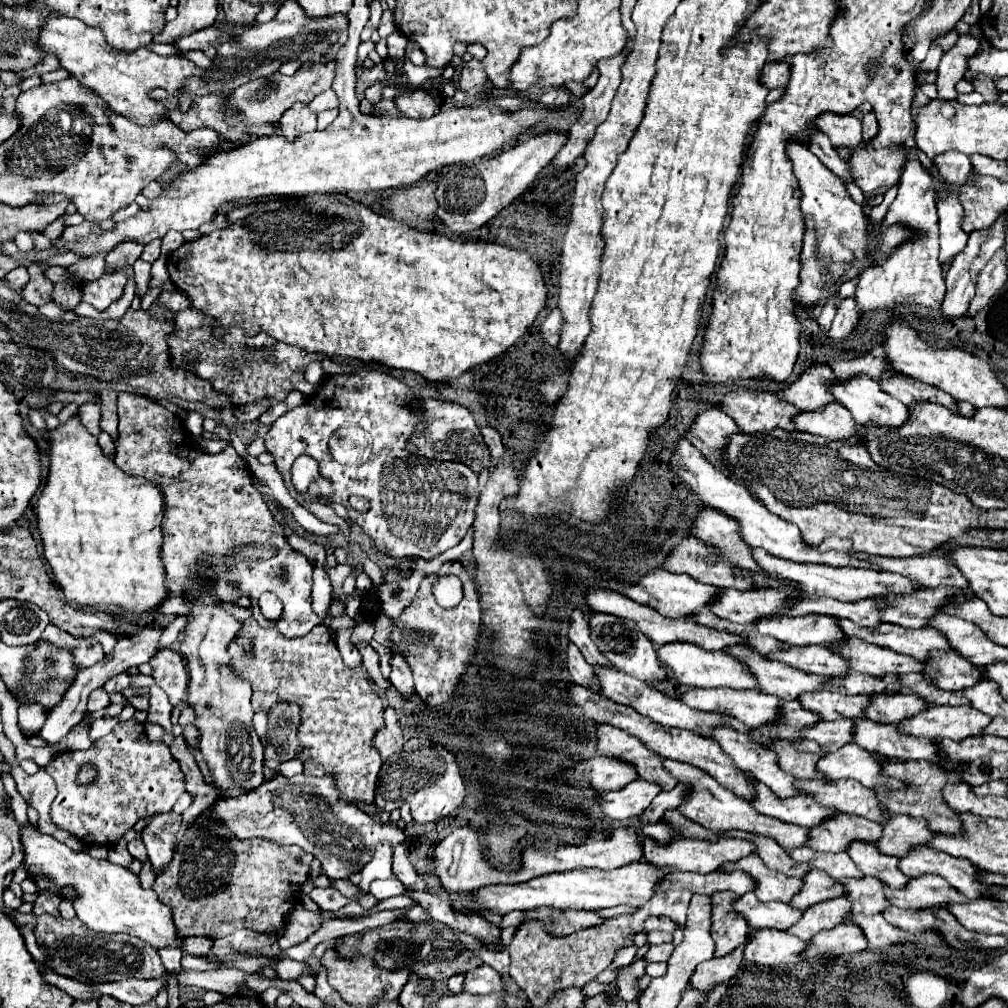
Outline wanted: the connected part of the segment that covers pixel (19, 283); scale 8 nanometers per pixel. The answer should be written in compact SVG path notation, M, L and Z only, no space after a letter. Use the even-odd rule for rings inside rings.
M18 267L18 269L10 271L10 273L4 277L4 281L6 281L6 287L10 287L10 289L16 291L16 293L22 293L24 285L30 281L30 275L28 275L26 269Z

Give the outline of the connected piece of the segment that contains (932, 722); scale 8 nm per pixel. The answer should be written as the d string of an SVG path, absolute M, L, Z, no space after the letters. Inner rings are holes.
M930 705L926 713L920 713L918 717L904 721L898 727L902 729L902 733L934 737L938 741L940 739L964 741L968 737L982 735L982 729L990 721L992 717L986 717L986 713L980 713L970 705L964 705L964 707Z

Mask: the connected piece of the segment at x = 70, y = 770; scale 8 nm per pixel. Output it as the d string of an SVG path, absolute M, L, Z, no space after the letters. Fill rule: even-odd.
M136 719L118 723L106 737L96 739L92 747L86 751L64 751L56 755L46 765L46 773L56 781L58 789L58 797L54 799L50 809L50 819L54 821L56 827L66 829L84 845L116 845L134 827L138 819L150 817L160 811L170 811L176 799L184 793L184 775L180 771L178 761L172 757L168 745L162 741L150 741L144 733L142 723L138 723ZM84 763L94 765L98 771L96 781L90 785L76 783L78 769Z

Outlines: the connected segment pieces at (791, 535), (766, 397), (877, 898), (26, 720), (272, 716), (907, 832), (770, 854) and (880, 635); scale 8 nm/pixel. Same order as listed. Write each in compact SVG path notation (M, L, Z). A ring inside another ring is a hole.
M680 439L676 453L672 455L672 471L686 481L692 491L696 495L702 497L702 501L706 501L712 509L718 509L730 517L736 517L740 523L740 533L742 539L750 545L750 547L762 547L766 553L780 557L780 559L788 559L788 561L796 561L796 563L824 563L824 565L832 565L832 567L862 567L862 569L880 569L878 565L870 565L864 559L856 557L856 551L852 547L852 543L848 539L826 539L820 545L806 545L800 529L780 517L774 517L774 513L770 513L744 485L738 485L736 481L732 481L730 477L726 477L722 471L714 469L698 449L694 449L694 445L688 439Z
M736 389L724 395L722 411L730 415L744 433L768 433L772 429L796 431L794 417L800 413L796 405L780 401L772 393L752 389Z
M862 877L854 881L844 881L848 889L848 901L852 901L852 913L864 913L874 915L882 913L890 907L886 895L884 895L884 883L876 877Z
M32 703L32 705L21 705L18 709L18 727L24 735L31 736L42 729L46 721L44 707Z
M280 701L268 711L268 731L266 731L266 755L264 765L276 775L280 773L280 763L294 759L302 753L302 743L296 733L300 727L300 705L290 701Z
M894 815L884 825L884 837L876 845L882 853L890 853L896 857L906 857L910 849L928 845L936 833L928 829L924 819L914 819L908 815Z
M730 831L726 833L726 837L746 837L748 841L754 841L754 845L758 845L758 855L760 859L764 861L764 865L768 869L774 869L774 871L780 871L784 875L790 875L790 877L804 877L806 873L812 871L810 865L806 863L796 863L788 851L784 847L780 847L774 839L770 837L762 837L762 835L750 835L746 831Z
M838 621L838 623L842 625L842 629L846 629L848 637L858 637L866 643L880 645L902 655L910 655L918 661L926 661L934 649L940 651L952 649L946 635L934 627L908 631L902 629L900 625L890 625L890 623L882 623L878 629L862 629L852 621Z

